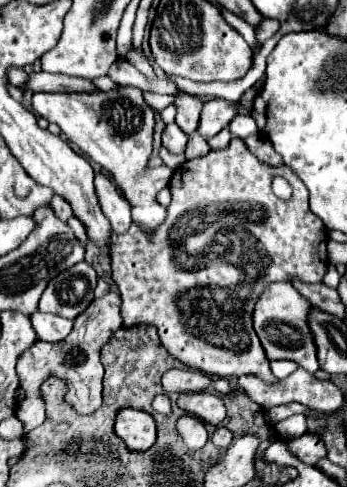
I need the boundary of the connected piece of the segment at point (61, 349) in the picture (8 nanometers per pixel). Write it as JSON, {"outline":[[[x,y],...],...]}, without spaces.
{"outline":[[[109,291],[105,297],[95,299],[85,313],[81,313],[75,323],[73,331],[57,343],[47,341],[35,341],[17,361],[17,375],[21,379],[21,387],[25,391],[25,398],[18,404],[16,417],[24,425],[24,435],[41,425],[45,419],[45,406],[40,396],[41,385],[49,375],[55,375],[67,383],[65,401],[78,413],[89,415],[94,413],[102,405],[102,379],[103,365],[99,361],[101,345],[111,337],[113,331],[123,327],[121,317],[121,297],[115,291]]]}

